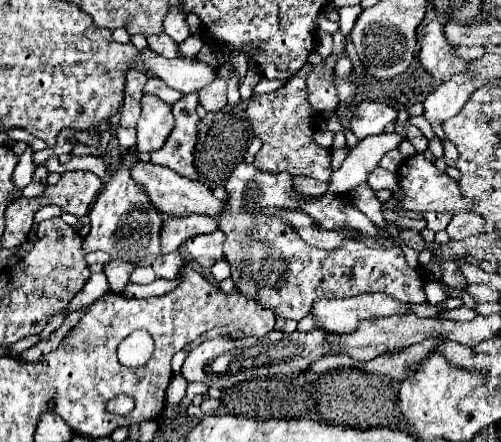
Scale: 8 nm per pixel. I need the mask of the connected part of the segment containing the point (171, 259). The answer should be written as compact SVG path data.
M168 253L168 255L158 255L156 261L152 263L152 269L156 273L158 279L168 279L168 281L174 281L176 275L178 275L178 269L182 267L184 259L182 259L182 253Z

